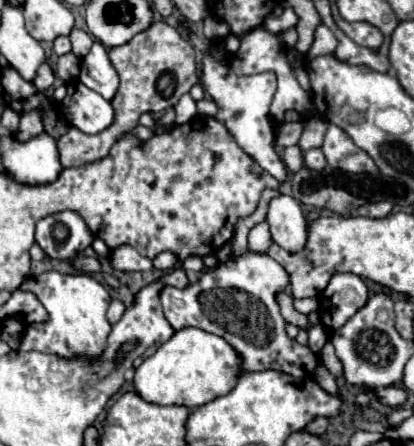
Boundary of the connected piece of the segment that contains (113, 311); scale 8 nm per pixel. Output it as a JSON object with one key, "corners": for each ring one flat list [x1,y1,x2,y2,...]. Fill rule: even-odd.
{"corners":[[114,299,112,303,110,303,110,307,108,307,108,321,114,325,116,321,120,321,120,317,122,317,122,313,124,313,124,303,122,301,118,301,118,299]]}

